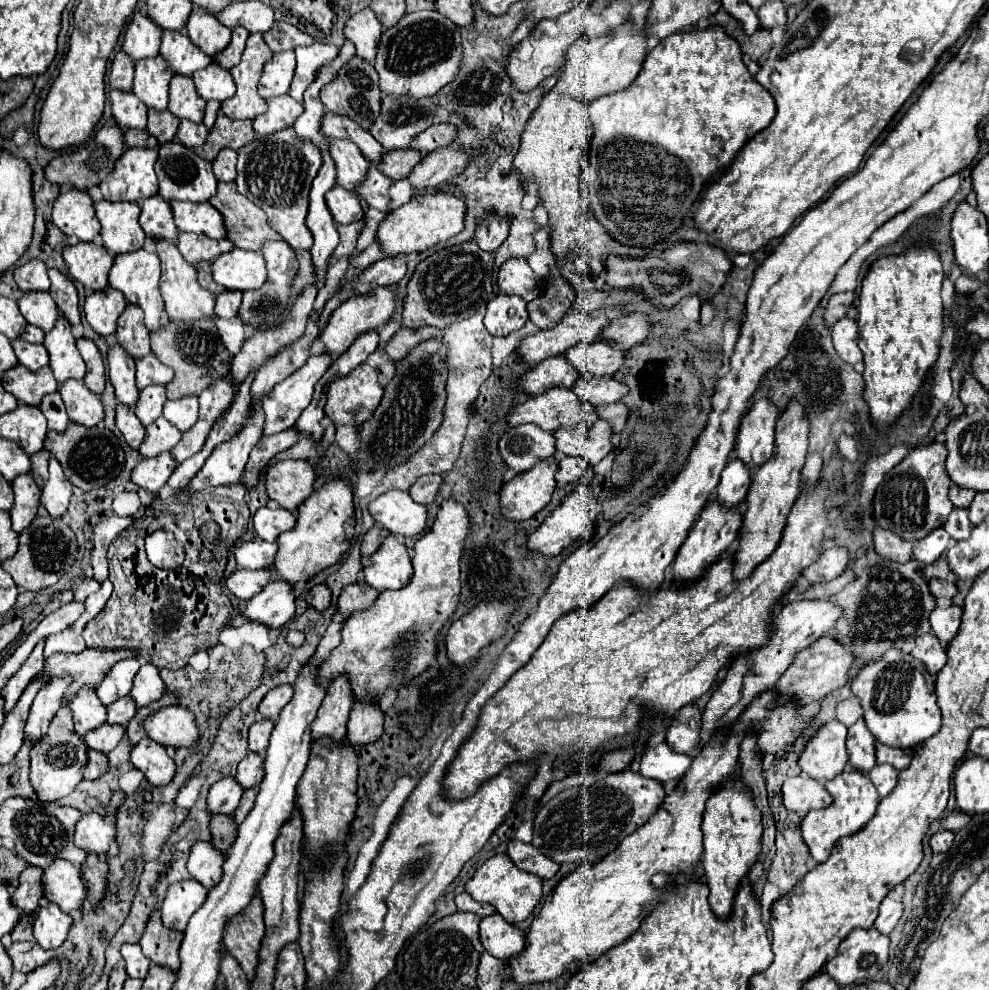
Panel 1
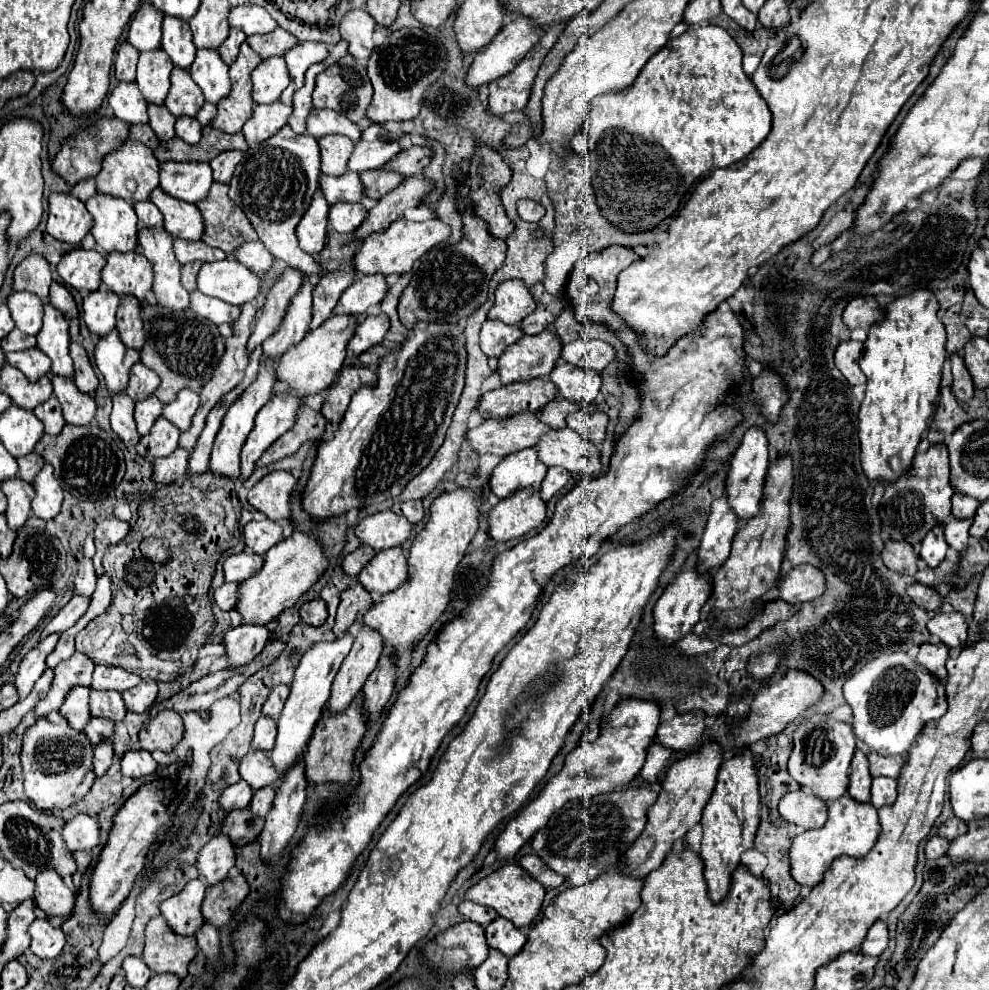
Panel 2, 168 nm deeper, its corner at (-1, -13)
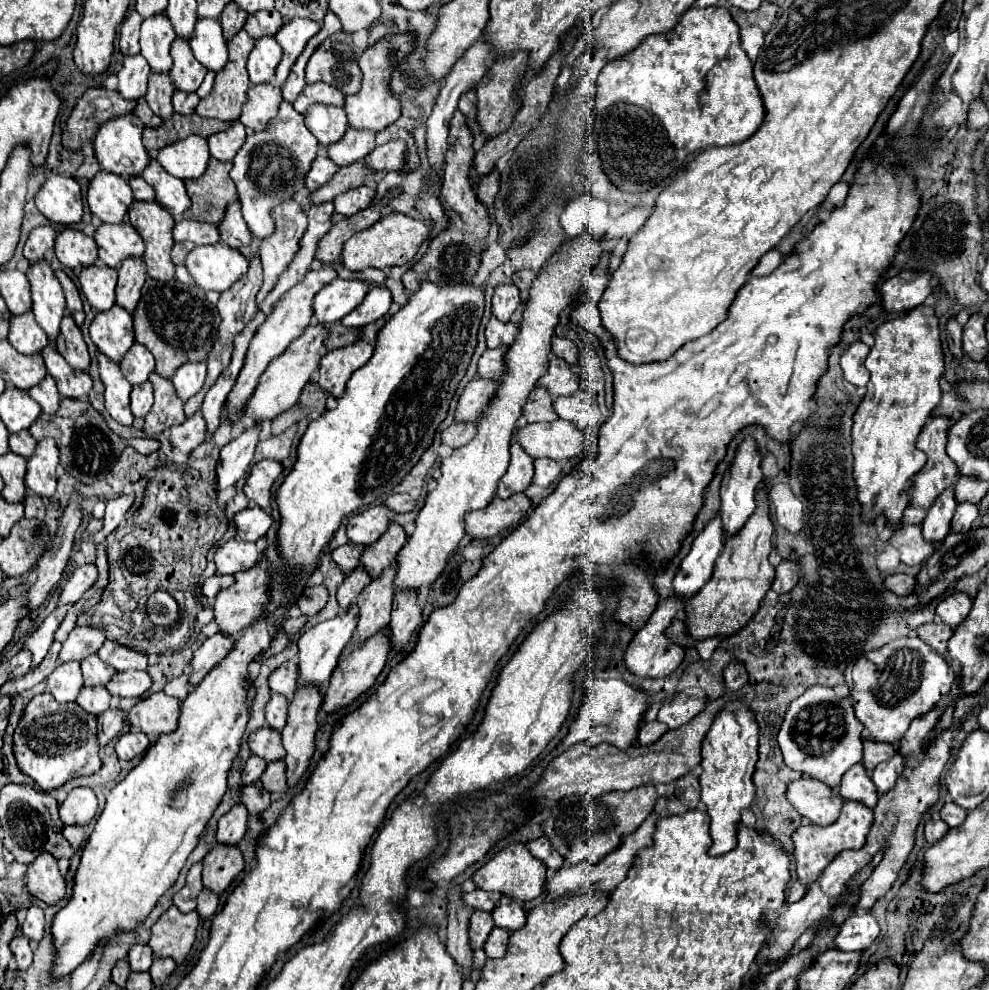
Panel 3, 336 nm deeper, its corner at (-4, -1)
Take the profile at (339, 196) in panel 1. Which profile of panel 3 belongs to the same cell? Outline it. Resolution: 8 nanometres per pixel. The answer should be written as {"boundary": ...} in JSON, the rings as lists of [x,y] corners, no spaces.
{"boundary":[[[362,185],[358,189],[350,189],[346,193],[340,193],[340,197],[334,199],[336,213],[340,213],[344,217],[352,217],[352,215],[360,213],[362,209],[370,207],[374,195],[376,195],[376,191],[370,189],[368,185]]]}

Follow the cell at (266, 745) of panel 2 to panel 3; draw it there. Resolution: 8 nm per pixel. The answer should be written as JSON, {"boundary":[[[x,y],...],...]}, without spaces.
{"boundary":[[[272,693],[272,699],[266,705],[266,723],[272,729],[282,731],[286,725],[286,709],[288,709],[288,699],[280,693]]]}

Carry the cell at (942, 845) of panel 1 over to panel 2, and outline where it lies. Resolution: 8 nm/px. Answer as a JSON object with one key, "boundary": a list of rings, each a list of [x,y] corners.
{"boundary":[[[931,837],[927,841],[927,847],[925,847],[925,855],[927,859],[939,859],[947,853],[949,849],[949,841],[947,839],[941,839],[941,837]]]}

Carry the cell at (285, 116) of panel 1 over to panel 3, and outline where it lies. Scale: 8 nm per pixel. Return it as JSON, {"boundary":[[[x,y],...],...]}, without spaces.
{"boundary":[[[262,83],[262,85],[252,85],[248,89],[246,103],[242,105],[242,115],[240,121],[250,127],[252,131],[262,131],[266,123],[276,117],[278,105],[280,105],[280,87],[272,83]]]}

